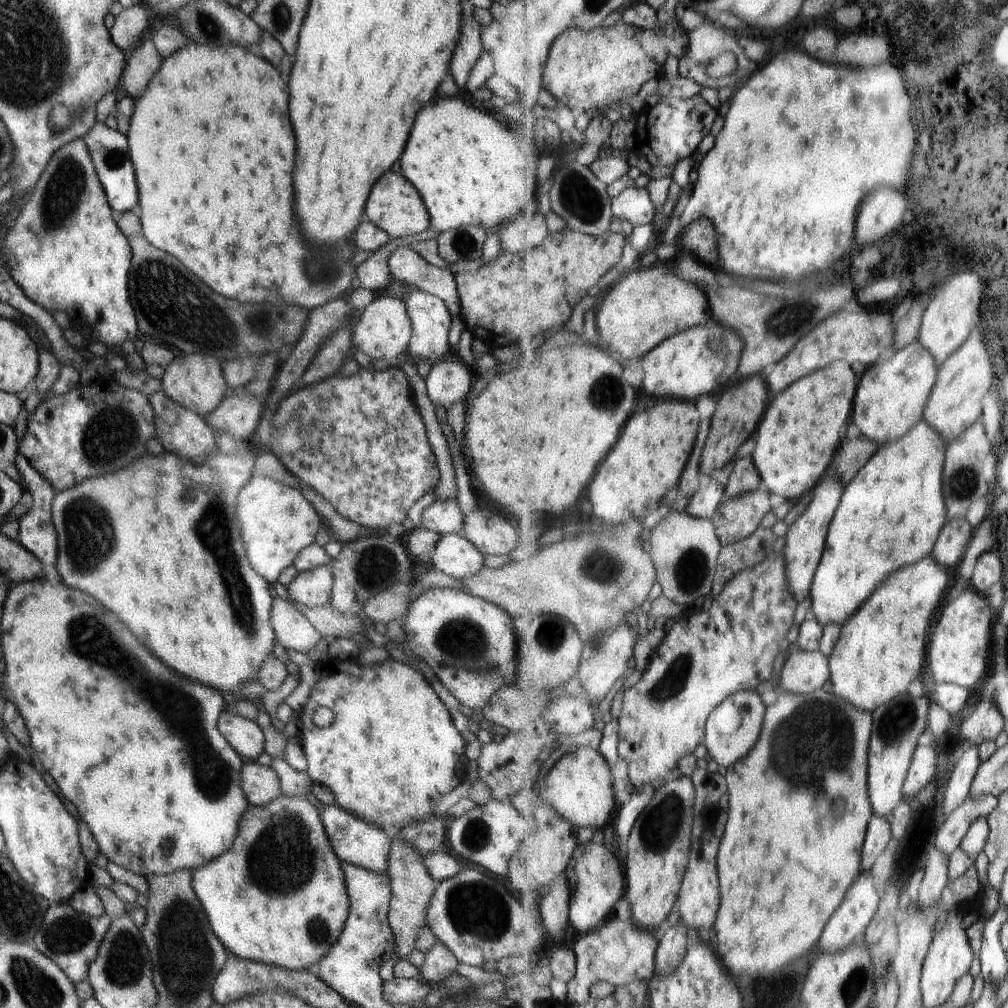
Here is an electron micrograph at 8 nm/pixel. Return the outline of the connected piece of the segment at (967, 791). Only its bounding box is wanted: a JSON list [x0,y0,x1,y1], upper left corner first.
[945,746,983,818]

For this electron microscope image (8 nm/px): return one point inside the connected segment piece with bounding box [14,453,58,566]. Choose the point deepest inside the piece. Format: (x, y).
(37, 534)

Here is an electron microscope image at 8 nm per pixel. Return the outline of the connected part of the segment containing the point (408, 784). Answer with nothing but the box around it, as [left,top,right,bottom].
[299,658,468,833]

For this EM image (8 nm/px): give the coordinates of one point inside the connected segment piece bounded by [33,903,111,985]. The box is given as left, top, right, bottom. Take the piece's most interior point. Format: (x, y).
(70, 939)

